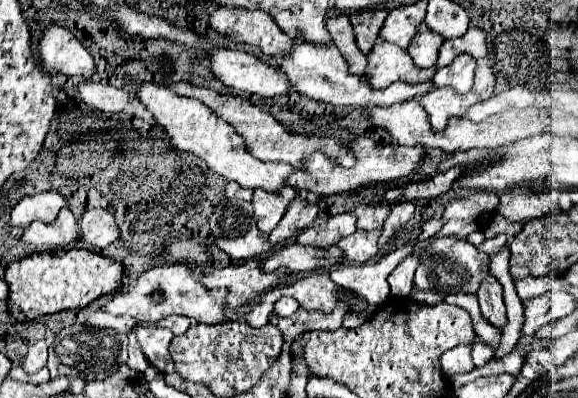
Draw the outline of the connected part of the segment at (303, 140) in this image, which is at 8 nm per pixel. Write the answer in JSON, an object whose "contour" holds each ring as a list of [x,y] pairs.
{"contour":[[[172,83],[168,85],[172,87],[172,91],[176,91],[178,95],[188,95],[188,97],[194,97],[194,99],[200,99],[206,107],[212,109],[214,115],[220,115],[228,125],[232,125],[236,129],[238,135],[244,137],[244,147],[248,147],[248,151],[252,151],[252,155],[260,161],[276,161],[276,163],[288,163],[292,167],[300,167],[300,159],[302,155],[310,155],[314,151],[322,151],[326,155],[332,155],[332,157],[338,157],[340,165],[342,167],[352,167],[354,165],[354,159],[352,159],[352,153],[346,151],[342,145],[344,141],[342,139],[336,139],[336,137],[308,137],[308,135],[292,135],[292,133],[286,133],[284,127],[268,113],[264,113],[262,109],[258,109],[256,105],[252,105],[248,99],[242,99],[242,97],[230,97],[230,95],[218,95],[216,91],[212,89],[204,89],[204,87],[194,87],[190,83]]]}

